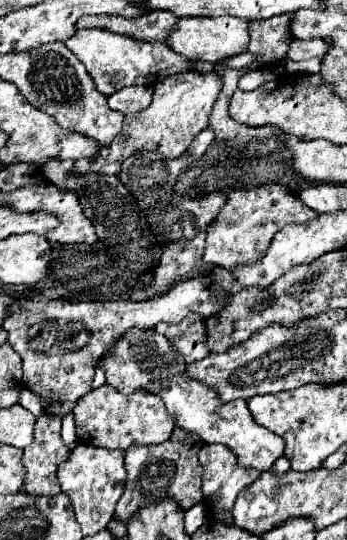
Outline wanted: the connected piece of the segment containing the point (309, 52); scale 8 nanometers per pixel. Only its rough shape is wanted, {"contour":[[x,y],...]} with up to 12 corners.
{"contour":[[293,40],[287,58],[309,60],[325,54],[325,42]]}

